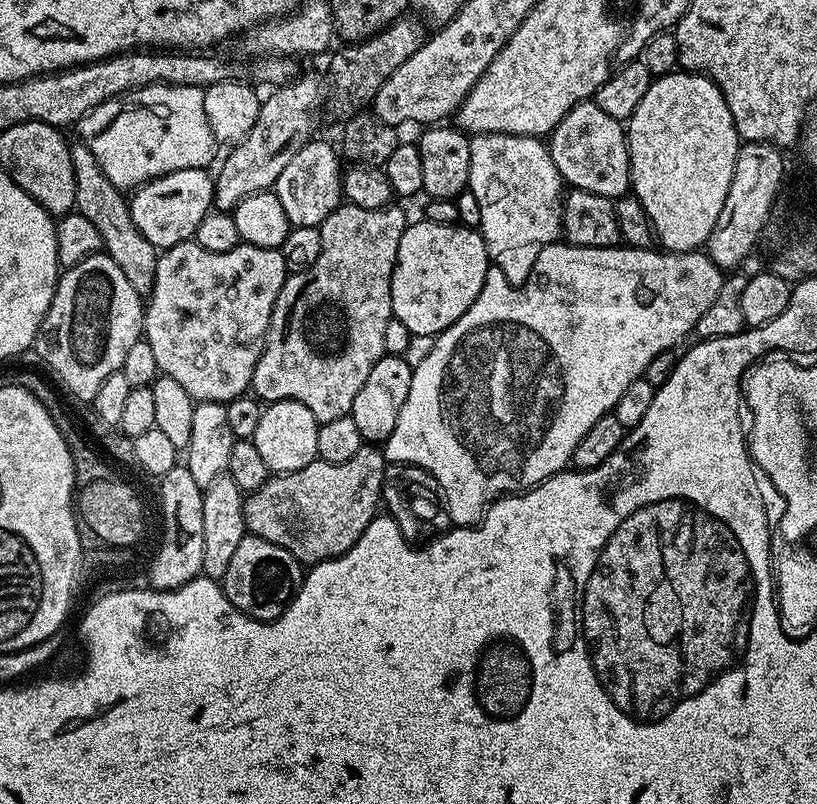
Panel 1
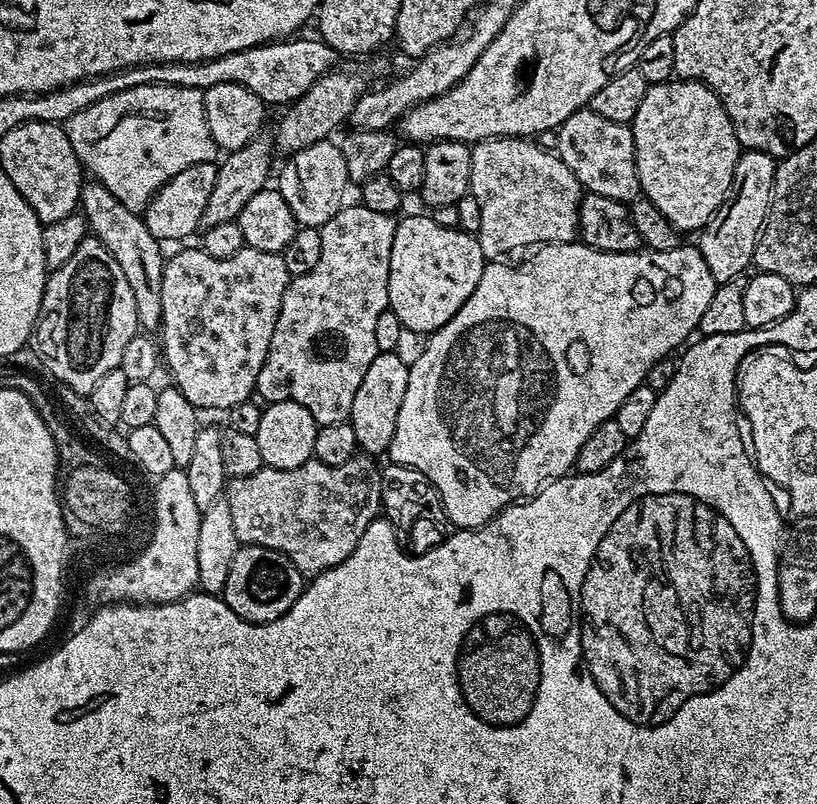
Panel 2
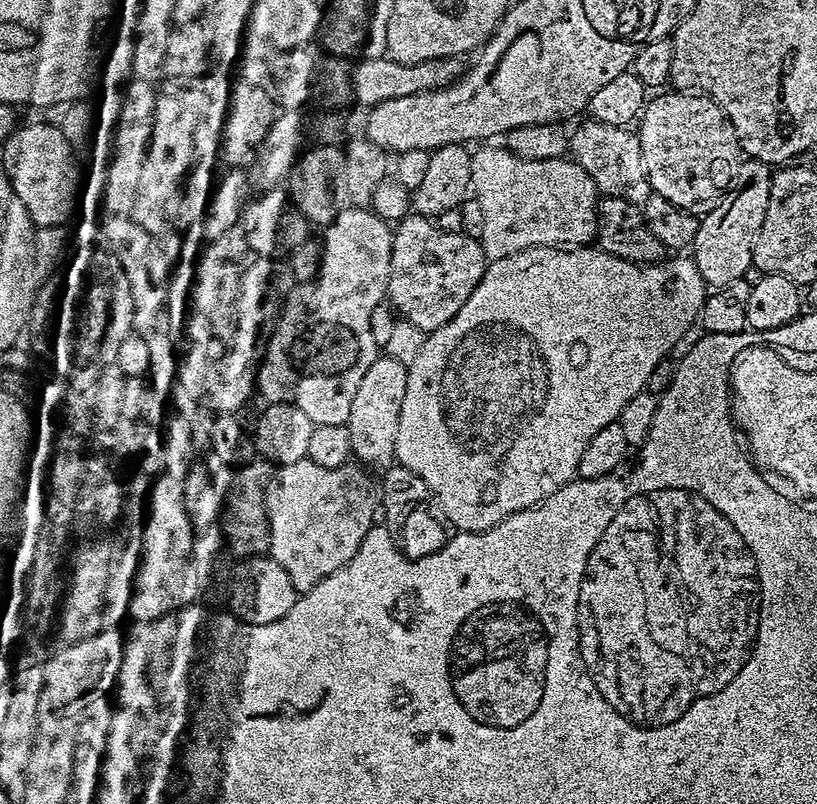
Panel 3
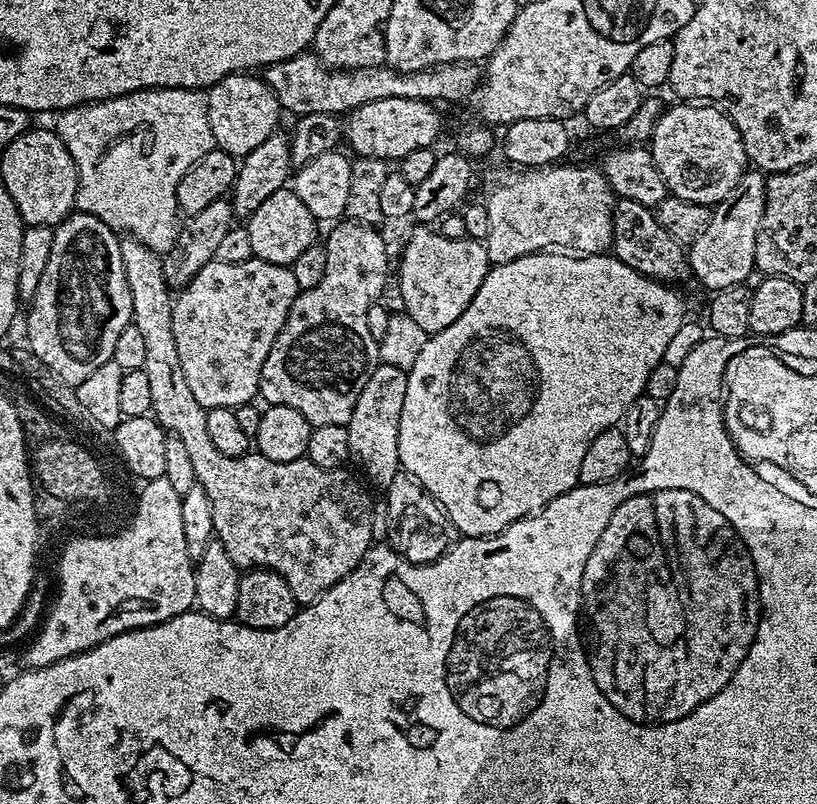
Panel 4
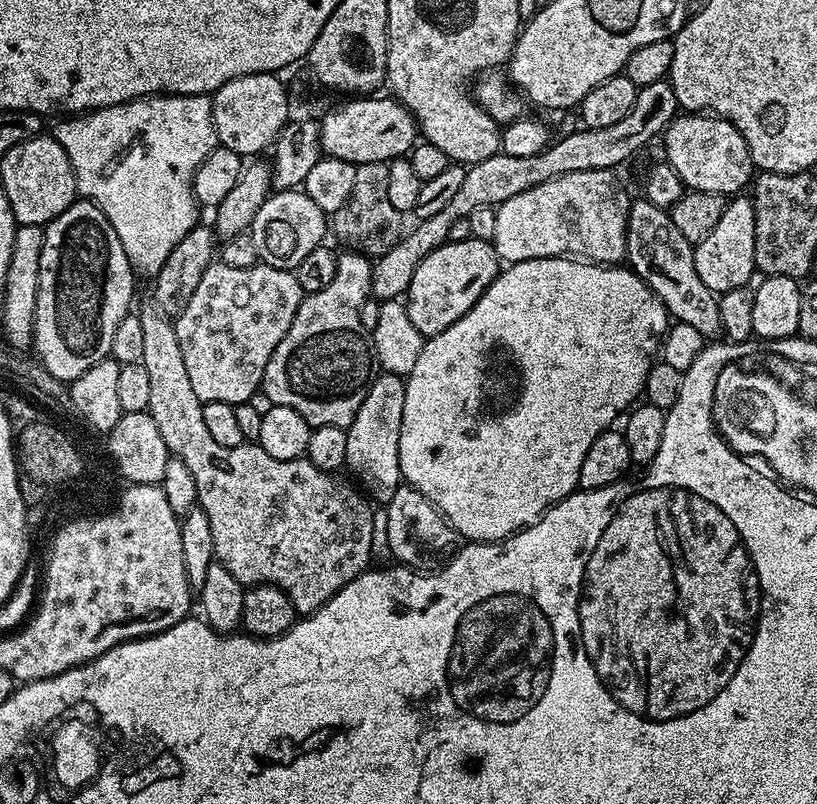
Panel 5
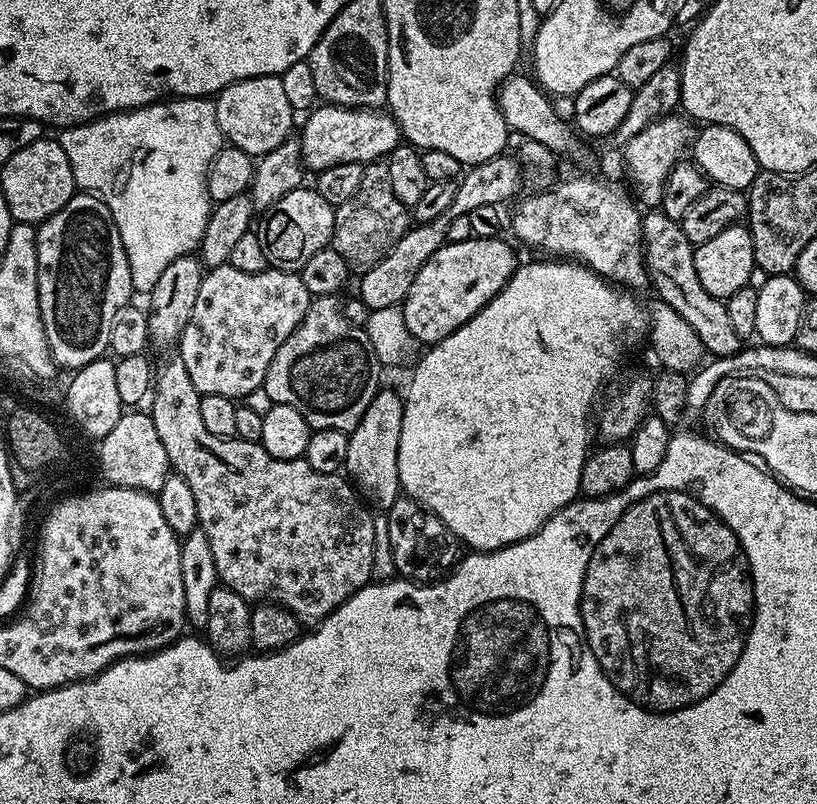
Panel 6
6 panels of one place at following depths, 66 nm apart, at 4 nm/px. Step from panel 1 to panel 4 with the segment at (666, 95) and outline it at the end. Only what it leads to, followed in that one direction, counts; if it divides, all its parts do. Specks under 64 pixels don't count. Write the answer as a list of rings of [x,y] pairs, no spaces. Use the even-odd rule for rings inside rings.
[[[676,102],[673,108],[672,105],[665,107],[652,131],[650,147],[652,161],[658,166],[669,193],[678,198],[686,198],[686,202],[698,202],[709,206],[720,204],[722,198],[726,198],[730,190],[738,186],[738,178],[742,178],[750,164],[734,122],[730,122],[730,118],[719,108],[705,106],[700,102]]]

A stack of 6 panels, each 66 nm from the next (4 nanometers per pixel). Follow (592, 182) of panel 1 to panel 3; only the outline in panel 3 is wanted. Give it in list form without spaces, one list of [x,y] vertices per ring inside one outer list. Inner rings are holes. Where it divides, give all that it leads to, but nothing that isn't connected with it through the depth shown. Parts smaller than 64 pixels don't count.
[[[584,118],[576,129],[571,129],[570,156],[594,178],[594,186],[601,197],[613,196],[643,206],[654,194],[646,174],[639,135],[631,127],[606,126],[606,122]]]

